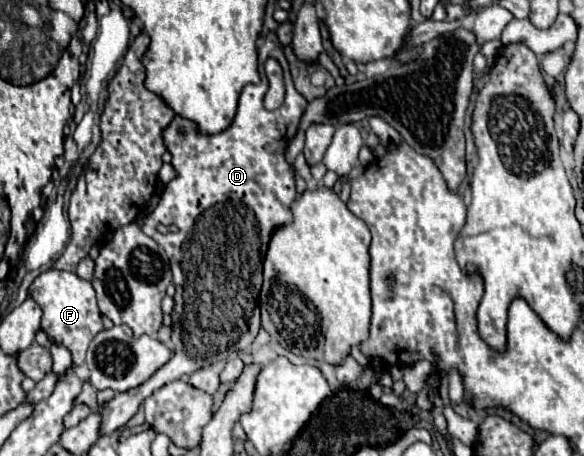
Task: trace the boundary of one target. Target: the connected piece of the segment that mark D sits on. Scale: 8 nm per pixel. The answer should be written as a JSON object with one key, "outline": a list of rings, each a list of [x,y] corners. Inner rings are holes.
{"outline":[[[269,32],[259,46],[259,72],[261,82],[249,84],[243,88],[239,96],[239,108],[229,128],[225,128],[219,134],[203,134],[199,132],[197,124],[175,116],[171,124],[163,130],[163,144],[167,144],[167,150],[173,154],[173,168],[177,172],[177,178],[173,178],[157,204],[157,208],[145,218],[143,230],[149,234],[169,256],[171,270],[173,270],[173,282],[177,286],[175,294],[175,308],[173,308],[173,358],[151,376],[145,384],[139,388],[133,388],[131,392],[115,394],[113,400],[107,402],[105,410],[101,412],[101,428],[99,434],[107,436],[115,432],[117,428],[125,426],[131,416],[137,412],[141,402],[157,388],[165,386],[167,382],[179,380],[187,374],[197,372],[203,366],[209,366],[217,360],[235,358],[239,350],[245,350],[253,344],[257,332],[259,332],[259,290],[261,290],[261,272],[263,272],[263,252],[267,252],[269,240],[275,232],[275,228],[281,228],[291,222],[291,204],[297,198],[295,192],[295,176],[291,172],[291,166],[285,158],[285,150],[289,144],[289,138],[295,136],[299,120],[307,108],[307,100],[295,90],[289,64],[283,56],[283,48],[277,40],[275,32]],[[273,56],[283,66],[283,80],[285,80],[285,100],[277,110],[265,110],[263,96],[269,88],[269,82],[263,72],[265,60]],[[157,224],[171,224],[177,228],[177,232],[159,234],[155,230]]]}

